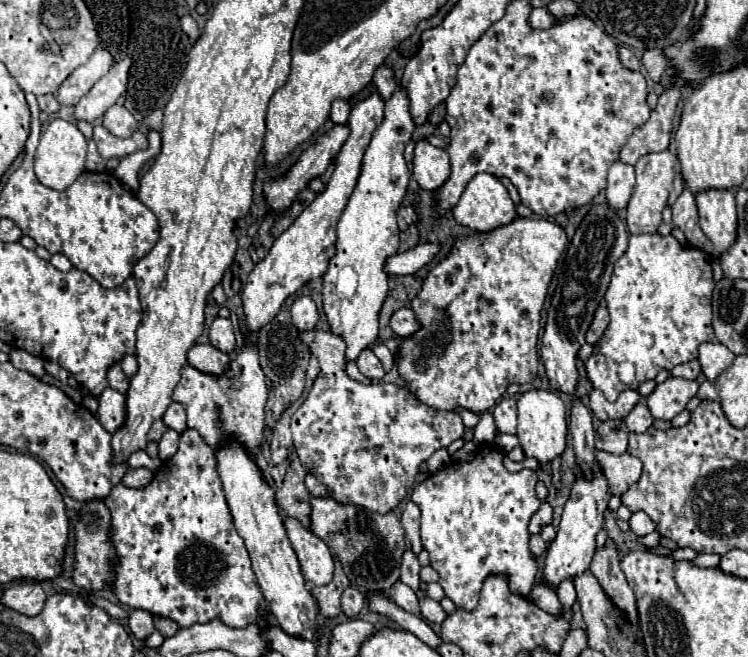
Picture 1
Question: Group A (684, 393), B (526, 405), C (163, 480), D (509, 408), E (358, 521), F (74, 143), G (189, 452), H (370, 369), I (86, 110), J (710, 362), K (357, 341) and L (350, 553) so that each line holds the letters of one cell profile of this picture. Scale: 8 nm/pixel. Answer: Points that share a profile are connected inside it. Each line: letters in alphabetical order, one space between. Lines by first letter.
A
B
C G
D
E L
F
H
I
J
K

